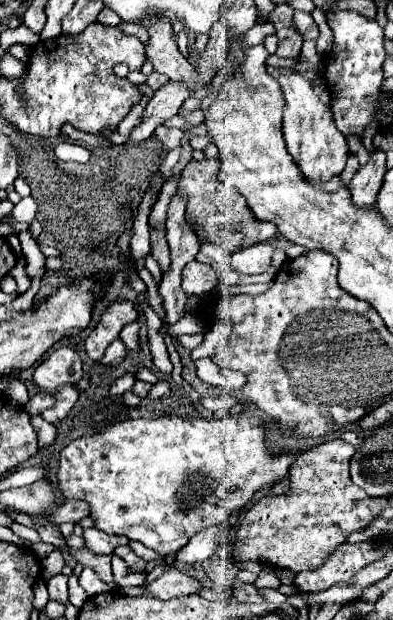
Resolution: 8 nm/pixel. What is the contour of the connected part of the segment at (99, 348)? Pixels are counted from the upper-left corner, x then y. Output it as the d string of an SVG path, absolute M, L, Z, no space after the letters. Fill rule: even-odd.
M115 301L107 307L107 311L101 315L97 327L89 333L85 341L87 355L93 361L101 361L105 355L105 349L119 337L119 331L125 323L137 321L139 311L135 309L133 301Z

